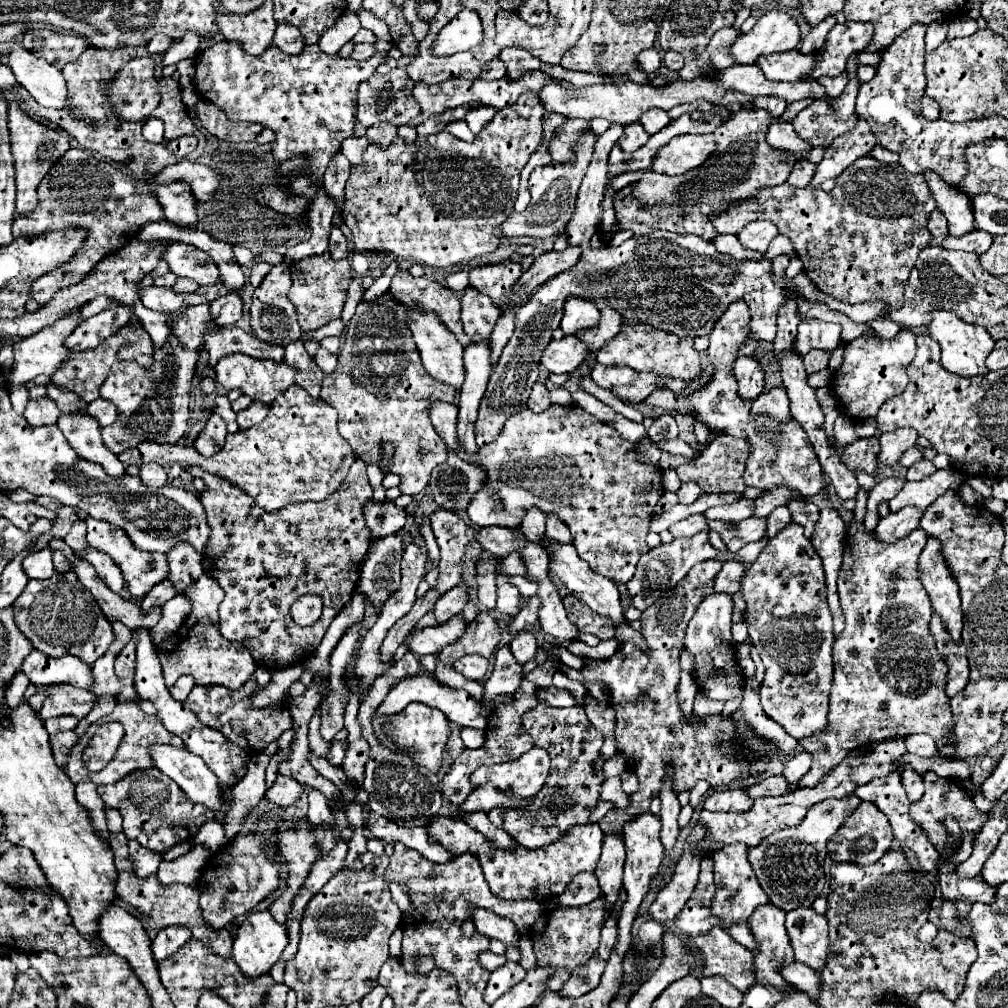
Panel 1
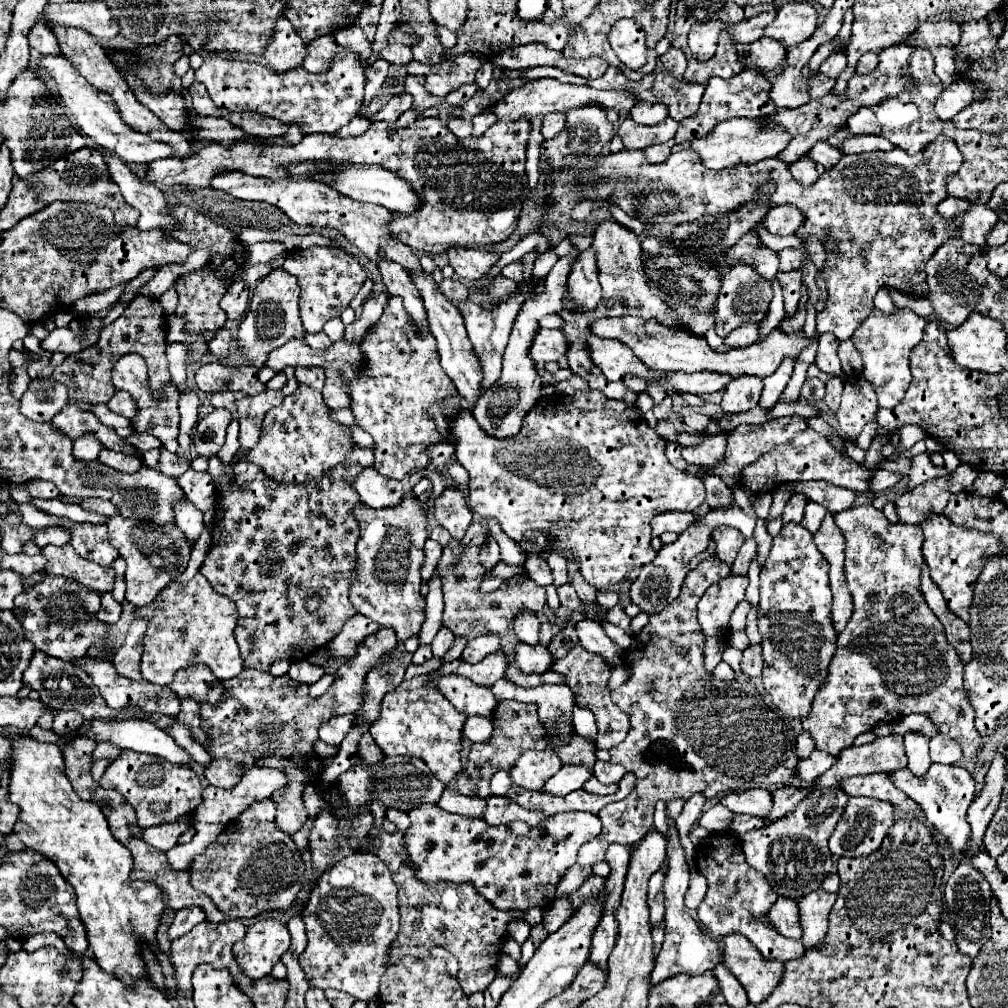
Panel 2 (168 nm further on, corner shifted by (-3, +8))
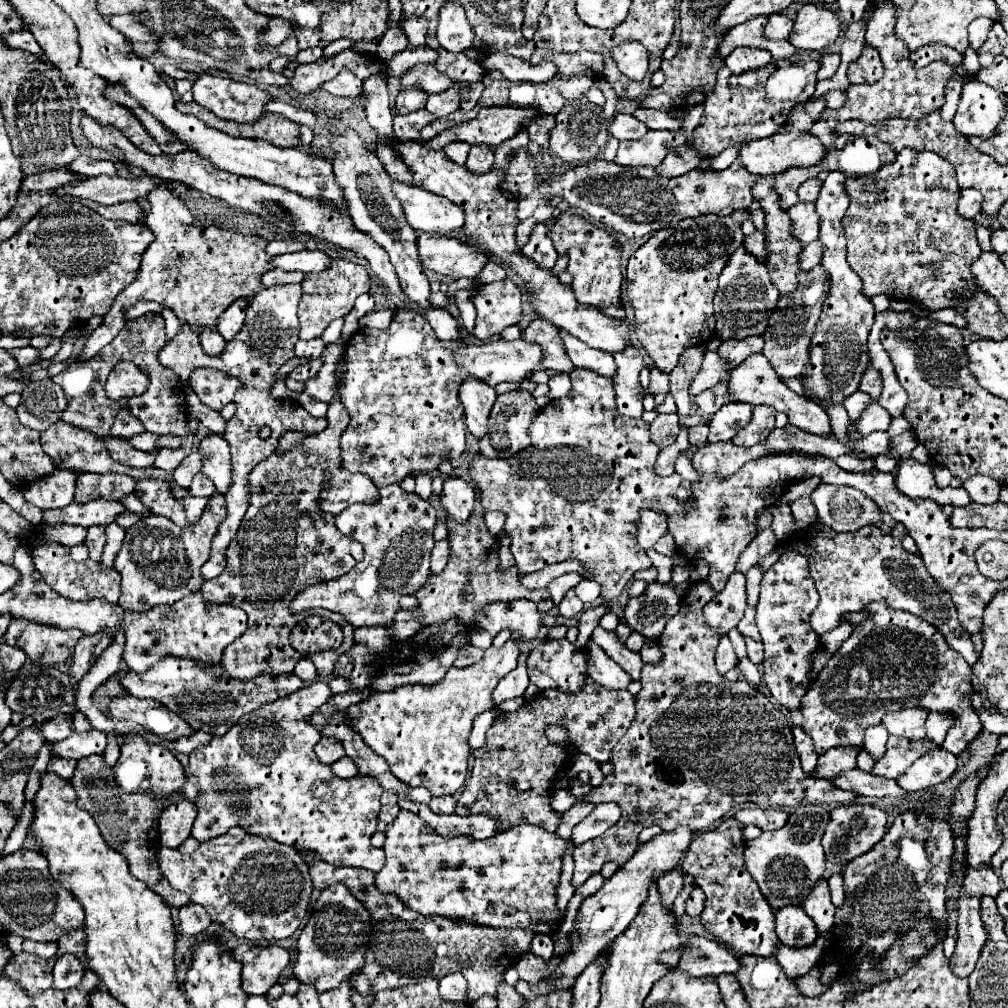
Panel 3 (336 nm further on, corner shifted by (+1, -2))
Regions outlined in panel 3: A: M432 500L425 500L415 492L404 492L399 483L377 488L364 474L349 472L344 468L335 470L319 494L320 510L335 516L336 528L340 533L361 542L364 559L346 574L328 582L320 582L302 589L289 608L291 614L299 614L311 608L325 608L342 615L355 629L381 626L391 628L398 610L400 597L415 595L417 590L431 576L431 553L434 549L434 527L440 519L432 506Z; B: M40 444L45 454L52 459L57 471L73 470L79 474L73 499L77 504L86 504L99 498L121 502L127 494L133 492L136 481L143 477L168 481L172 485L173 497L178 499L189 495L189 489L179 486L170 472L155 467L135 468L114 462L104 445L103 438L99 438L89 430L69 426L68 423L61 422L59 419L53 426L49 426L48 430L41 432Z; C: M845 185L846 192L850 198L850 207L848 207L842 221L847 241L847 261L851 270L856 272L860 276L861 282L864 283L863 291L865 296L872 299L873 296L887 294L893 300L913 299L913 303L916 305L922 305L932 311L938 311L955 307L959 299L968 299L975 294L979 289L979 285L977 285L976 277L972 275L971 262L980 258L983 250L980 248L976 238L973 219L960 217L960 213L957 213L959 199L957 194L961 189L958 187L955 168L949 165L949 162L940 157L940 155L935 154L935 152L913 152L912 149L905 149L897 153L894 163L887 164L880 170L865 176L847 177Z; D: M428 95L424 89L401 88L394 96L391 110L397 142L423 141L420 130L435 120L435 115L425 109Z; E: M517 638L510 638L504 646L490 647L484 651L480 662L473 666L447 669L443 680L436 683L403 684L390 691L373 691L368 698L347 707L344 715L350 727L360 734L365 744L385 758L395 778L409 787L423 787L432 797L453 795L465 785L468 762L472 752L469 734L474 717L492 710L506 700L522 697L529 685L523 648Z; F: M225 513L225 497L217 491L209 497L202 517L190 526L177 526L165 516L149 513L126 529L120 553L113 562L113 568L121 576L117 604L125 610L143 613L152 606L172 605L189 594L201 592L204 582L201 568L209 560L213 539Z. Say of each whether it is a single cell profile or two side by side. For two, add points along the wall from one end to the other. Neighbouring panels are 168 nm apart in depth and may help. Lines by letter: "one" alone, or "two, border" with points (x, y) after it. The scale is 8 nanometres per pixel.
A: two, border (377, 488), (377, 498), (374, 501), (352, 503), (335, 517)
B: two, border (79, 474), (84, 472), (116, 472), (130, 475), (136, 480)
C: one
D: two, border (392, 107), (403, 114), (420, 108), (424, 109)
E: two, border (522, 654), (516, 661), (516, 666), (491, 691), (490, 695), (493, 706)
F: one

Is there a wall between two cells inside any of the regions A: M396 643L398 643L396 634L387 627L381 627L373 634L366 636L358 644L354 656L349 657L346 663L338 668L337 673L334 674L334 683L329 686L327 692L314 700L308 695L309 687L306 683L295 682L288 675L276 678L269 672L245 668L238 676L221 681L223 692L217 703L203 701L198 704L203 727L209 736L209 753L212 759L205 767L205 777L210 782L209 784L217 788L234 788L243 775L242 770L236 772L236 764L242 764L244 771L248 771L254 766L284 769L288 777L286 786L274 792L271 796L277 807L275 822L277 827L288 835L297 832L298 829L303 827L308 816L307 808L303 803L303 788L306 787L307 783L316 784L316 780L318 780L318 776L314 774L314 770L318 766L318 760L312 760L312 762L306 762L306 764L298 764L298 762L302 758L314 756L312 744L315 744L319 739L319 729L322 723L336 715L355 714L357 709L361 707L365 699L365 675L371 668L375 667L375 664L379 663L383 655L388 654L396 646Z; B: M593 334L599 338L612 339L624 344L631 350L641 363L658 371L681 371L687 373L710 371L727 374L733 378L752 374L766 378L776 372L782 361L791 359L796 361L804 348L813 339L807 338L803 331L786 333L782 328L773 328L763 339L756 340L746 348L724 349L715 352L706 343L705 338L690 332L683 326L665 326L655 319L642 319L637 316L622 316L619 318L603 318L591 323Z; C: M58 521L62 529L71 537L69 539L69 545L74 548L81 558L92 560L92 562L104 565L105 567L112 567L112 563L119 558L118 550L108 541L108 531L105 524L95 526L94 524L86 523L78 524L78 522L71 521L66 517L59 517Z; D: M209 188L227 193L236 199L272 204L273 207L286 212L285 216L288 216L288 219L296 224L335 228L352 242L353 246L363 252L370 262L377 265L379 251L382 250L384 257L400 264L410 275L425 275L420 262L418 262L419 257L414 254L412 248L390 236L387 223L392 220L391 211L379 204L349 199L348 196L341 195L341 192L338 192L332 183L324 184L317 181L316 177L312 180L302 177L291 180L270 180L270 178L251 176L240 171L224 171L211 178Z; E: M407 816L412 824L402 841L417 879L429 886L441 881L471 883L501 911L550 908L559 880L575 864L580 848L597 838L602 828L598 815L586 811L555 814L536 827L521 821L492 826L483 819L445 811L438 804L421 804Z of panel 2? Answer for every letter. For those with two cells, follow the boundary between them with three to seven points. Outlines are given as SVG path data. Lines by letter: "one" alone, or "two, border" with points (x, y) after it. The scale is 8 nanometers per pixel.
A: one
B: one
C: one
D: one
E: one

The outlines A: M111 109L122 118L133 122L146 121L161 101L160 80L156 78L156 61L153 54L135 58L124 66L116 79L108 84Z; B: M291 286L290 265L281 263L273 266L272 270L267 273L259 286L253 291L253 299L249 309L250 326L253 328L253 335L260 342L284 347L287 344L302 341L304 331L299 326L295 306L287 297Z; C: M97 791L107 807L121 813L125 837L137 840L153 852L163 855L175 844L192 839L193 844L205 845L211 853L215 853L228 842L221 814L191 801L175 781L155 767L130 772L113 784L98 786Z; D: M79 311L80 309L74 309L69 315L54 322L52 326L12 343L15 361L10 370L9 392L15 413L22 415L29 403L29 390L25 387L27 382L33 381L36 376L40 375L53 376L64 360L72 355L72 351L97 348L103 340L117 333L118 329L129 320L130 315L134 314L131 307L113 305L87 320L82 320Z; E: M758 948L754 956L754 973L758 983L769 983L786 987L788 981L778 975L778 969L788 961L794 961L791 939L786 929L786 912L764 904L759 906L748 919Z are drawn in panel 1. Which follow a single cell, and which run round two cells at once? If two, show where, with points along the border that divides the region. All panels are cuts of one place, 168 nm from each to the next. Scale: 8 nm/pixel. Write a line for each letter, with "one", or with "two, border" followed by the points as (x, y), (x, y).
A: one
B: one
C: two, border (217, 814), (214, 818), (209, 819), (193, 835), (192, 839)
D: two, border (82, 320), (62, 342), (71, 351)
E: one

